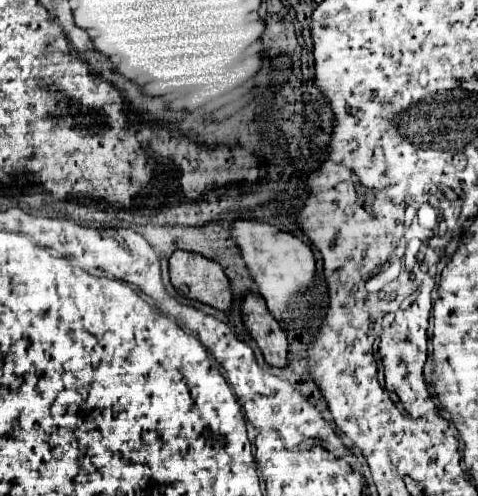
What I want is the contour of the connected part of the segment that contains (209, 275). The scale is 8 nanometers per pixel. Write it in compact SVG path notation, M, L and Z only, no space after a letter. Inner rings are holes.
M176 249L170 257L170 281L176 287L176 291L186 295L188 299L206 303L220 311L228 311L232 307L232 287L230 287L228 277L224 275L220 263L214 263L214 259L208 259L200 253Z

